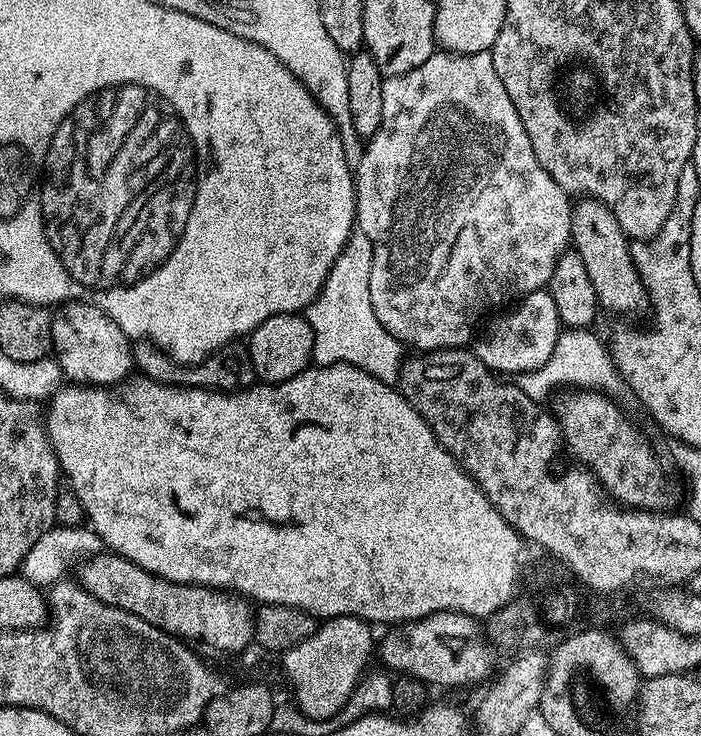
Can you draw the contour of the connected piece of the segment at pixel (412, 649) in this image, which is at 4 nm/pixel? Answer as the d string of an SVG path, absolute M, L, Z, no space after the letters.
M435 612L424 616L421 620L401 622L384 636L384 641L379 641L378 656L384 659L383 667L396 674L413 676L423 680L428 686L441 684L444 688L464 688L467 684L480 684L492 672L496 664L494 644L488 638L487 631L482 627L481 621L474 616L467 616L464 612Z

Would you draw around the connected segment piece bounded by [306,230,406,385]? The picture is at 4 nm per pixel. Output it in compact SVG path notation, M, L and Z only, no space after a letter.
M353 231L342 254L336 259L316 301L306 310L314 330L312 359L321 364L353 364L378 378L395 385L406 359L405 345L378 322L374 302L370 300L370 274L374 270L374 250L370 238L362 231Z

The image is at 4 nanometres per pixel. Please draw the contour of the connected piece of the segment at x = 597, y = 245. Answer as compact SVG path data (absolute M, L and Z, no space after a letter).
M580 198L573 203L571 247L585 263L586 274L590 274L590 282L594 282L596 303L603 311L605 308L620 316L640 316L649 311L648 291L634 264L630 238L601 200Z

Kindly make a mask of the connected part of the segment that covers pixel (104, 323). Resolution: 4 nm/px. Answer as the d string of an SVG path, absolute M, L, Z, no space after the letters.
M70 300L55 309L52 318L52 352L65 381L85 386L115 386L131 377L133 341L98 306Z

